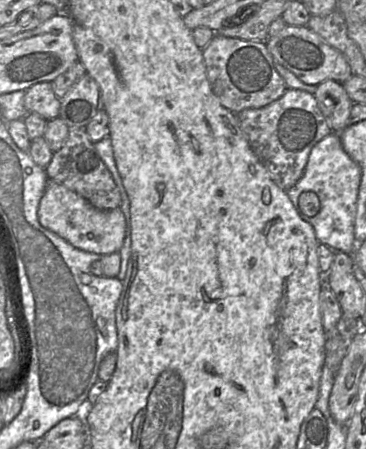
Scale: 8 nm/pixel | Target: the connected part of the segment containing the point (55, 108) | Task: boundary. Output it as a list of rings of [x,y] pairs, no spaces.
[[[52,82],[37,83],[25,91],[24,107],[27,113],[36,113],[47,121],[59,117],[60,104]]]

